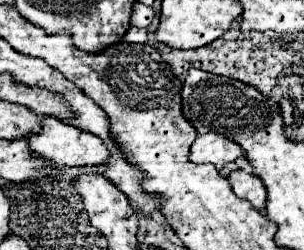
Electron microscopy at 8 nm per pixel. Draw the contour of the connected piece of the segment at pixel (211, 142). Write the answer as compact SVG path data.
M203 134L191 146L189 160L195 164L213 164L217 170L241 156L239 144L219 134Z

